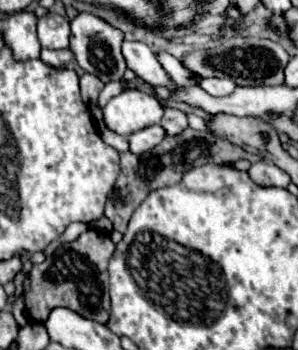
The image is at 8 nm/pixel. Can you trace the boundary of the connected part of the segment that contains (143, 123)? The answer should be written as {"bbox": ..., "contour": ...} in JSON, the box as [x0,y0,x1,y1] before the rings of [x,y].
{"bbox":[102,89,164,137],"contour":[[[128,89],[112,97],[102,113],[108,129],[128,137],[134,131],[156,125],[164,115],[164,109],[154,95],[138,89]]]}

